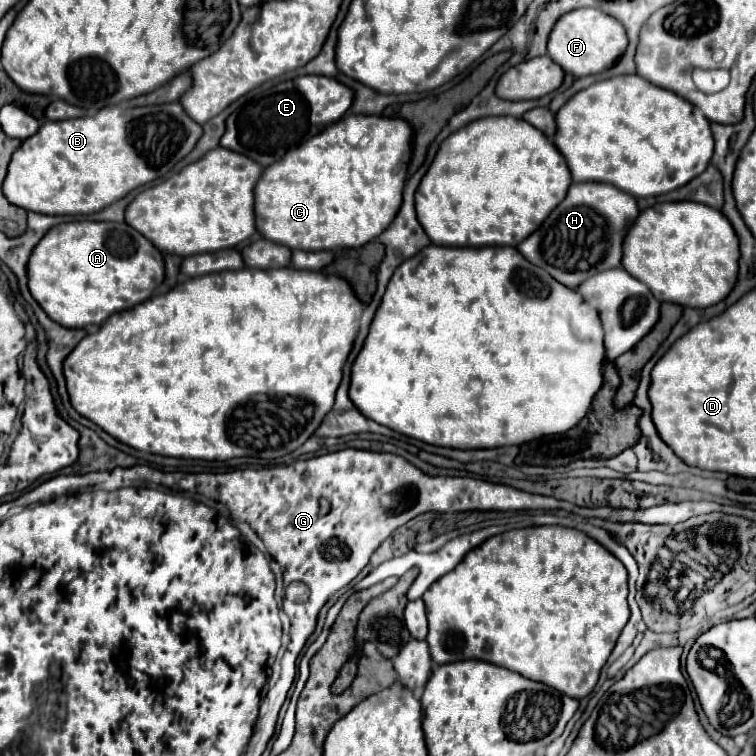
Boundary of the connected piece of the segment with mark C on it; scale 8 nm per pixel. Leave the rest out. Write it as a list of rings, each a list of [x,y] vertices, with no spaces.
[[[345,114],[339,122],[327,126],[321,134],[313,136],[305,144],[289,150],[281,160],[275,164],[267,166],[255,186],[255,226],[259,234],[271,242],[283,244],[291,250],[331,250],[331,248],[357,248],[367,244],[369,240],[377,238],[393,220],[397,214],[397,208],[401,206],[401,192],[405,184],[405,174],[407,174],[407,160],[411,156],[411,126],[405,120],[397,118],[379,118],[379,116],[355,116],[355,114]]]

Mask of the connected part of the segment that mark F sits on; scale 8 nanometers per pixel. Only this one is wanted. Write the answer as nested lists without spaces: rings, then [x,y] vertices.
[[[579,8],[561,16],[555,22],[547,42],[549,58],[555,64],[559,64],[567,74],[573,74],[577,78],[599,74],[605,68],[611,68],[621,58],[625,48],[627,48],[625,28],[621,28],[617,20],[613,20],[609,14],[597,8]]]

